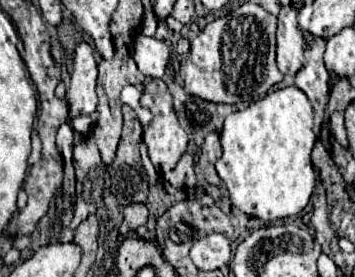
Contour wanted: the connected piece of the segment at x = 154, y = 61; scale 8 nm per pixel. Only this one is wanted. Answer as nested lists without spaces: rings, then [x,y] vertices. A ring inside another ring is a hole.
[[[138,36],[134,40],[134,62],[138,64],[138,70],[148,78],[162,78],[164,68],[170,56],[170,50],[164,42],[148,36]]]

